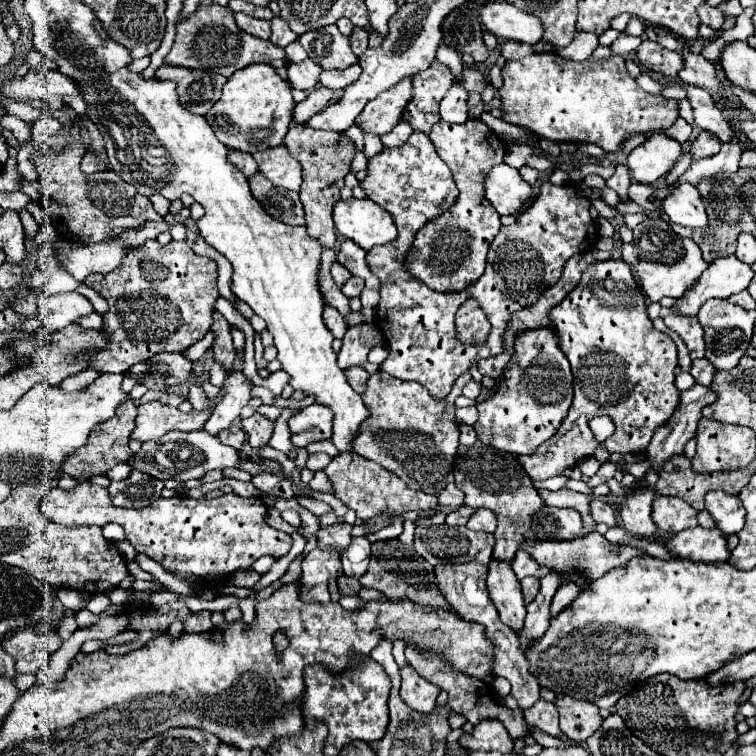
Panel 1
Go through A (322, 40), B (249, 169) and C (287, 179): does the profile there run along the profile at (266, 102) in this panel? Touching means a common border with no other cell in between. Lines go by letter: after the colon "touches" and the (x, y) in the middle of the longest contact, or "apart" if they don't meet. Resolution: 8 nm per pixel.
A: apart
B: touches (240, 151)
C: touches (267, 149)

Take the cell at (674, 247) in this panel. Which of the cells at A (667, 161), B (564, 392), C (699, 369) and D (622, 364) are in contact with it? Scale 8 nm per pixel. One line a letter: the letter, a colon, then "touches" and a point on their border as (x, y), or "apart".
A: apart
B: apart
C: apart
D: touches (635, 279)

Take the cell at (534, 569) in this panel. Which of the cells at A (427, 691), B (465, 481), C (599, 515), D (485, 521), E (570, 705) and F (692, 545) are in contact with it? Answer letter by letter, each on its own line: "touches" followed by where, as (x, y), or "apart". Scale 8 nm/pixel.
A: apart
B: touches (514, 554)
C: apart
D: apart
E: apart
F: apart

